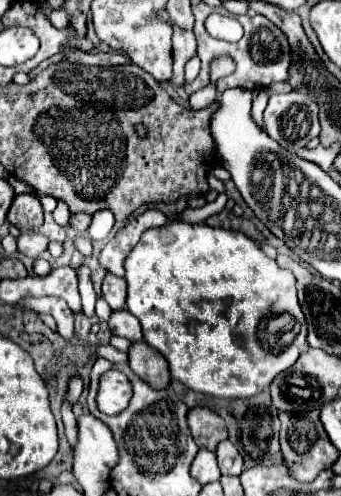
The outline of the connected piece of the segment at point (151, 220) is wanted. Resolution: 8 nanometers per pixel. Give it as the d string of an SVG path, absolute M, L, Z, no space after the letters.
M146 210L144 214L132 218L126 222L126 226L104 246L104 250L100 252L100 266L106 272L112 272L114 276L124 278L124 260L130 254L130 250L138 244L140 234L146 228L156 228L166 224L166 216L160 210Z

